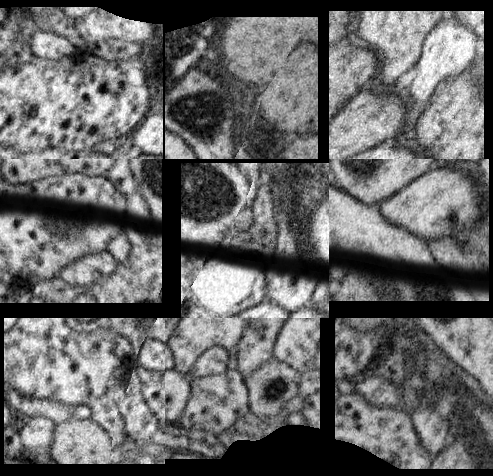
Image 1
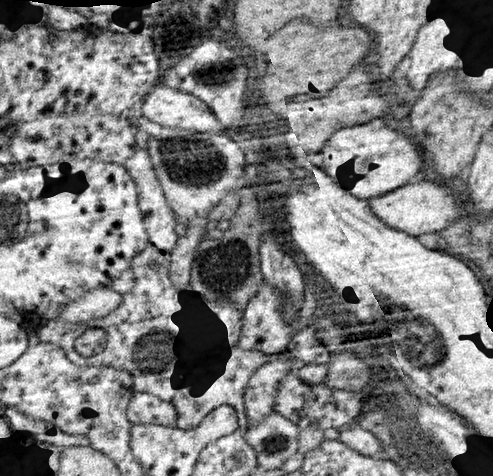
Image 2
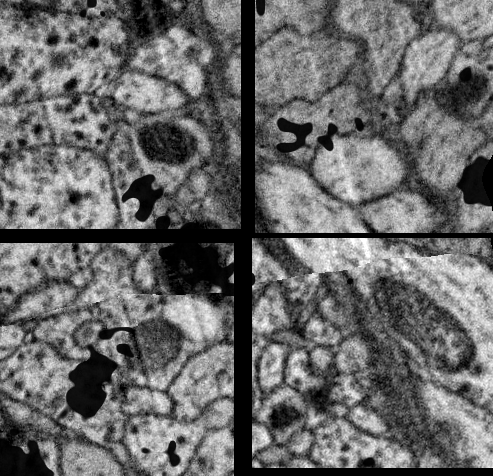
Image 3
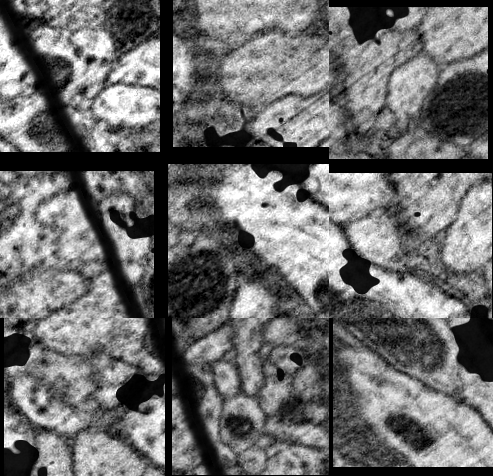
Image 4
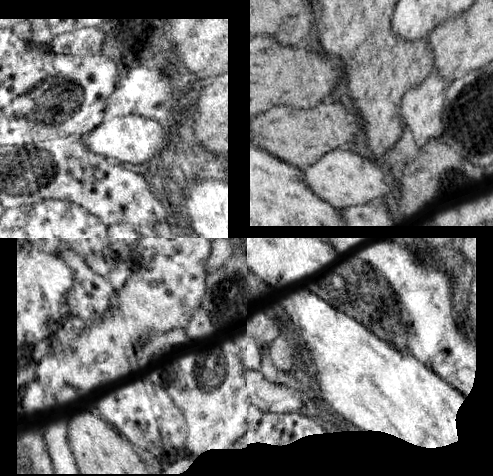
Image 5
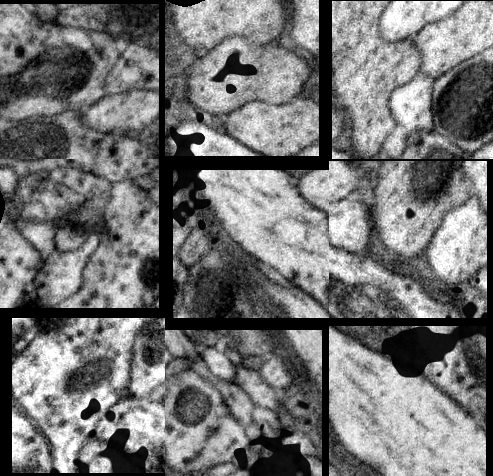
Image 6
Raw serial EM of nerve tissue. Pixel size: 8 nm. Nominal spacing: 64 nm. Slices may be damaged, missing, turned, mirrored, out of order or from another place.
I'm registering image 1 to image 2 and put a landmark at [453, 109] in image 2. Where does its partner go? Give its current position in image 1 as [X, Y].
[452, 128]

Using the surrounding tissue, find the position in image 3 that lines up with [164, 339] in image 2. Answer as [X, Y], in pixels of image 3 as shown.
[162, 331]

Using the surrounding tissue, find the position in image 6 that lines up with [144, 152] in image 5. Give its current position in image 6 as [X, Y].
[151, 119]

